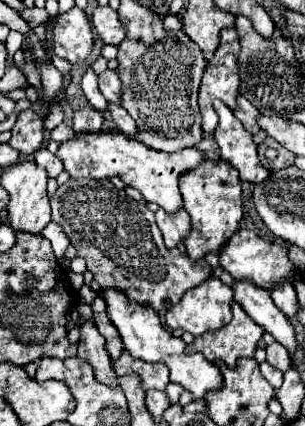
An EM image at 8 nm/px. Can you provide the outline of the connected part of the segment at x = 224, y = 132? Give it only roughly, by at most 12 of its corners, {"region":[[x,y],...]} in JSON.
{"region":[[224,102],[214,138],[220,156],[252,184],[270,172],[258,162],[252,134]]}

